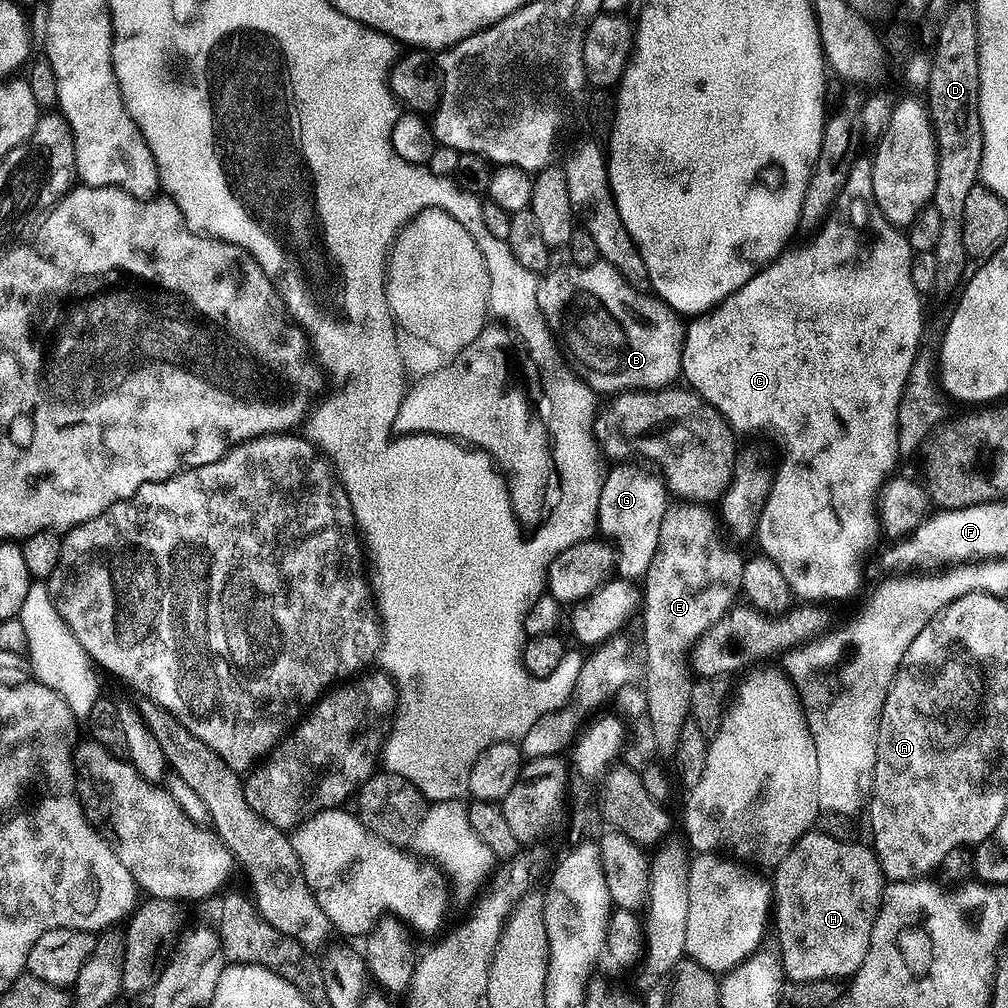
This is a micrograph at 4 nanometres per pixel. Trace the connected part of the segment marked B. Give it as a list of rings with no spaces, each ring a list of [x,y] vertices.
[[[597,262],[567,267],[553,267],[539,281],[538,306],[546,318],[548,327],[558,332],[560,328],[559,335],[562,337],[563,347],[574,361],[575,367],[579,369],[580,379],[585,380],[597,394],[655,390],[675,385],[681,375],[680,363],[686,327],[685,321],[676,311],[655,295],[642,293],[630,286],[612,264]]]

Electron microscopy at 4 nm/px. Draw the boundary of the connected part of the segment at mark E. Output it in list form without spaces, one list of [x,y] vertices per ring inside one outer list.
[[[691,502],[669,503],[666,518],[662,520],[662,534],[658,540],[656,558],[648,567],[648,573],[642,577],[642,656],[646,661],[642,684],[648,687],[644,692],[644,708],[648,711],[647,727],[655,734],[656,747],[661,753],[675,753],[682,726],[692,711],[694,668],[690,663],[690,653],[697,642],[703,640],[708,631],[728,615],[728,611],[742,596],[740,587],[745,557],[727,548],[723,539],[725,540],[725,537],[718,527],[717,513],[711,507]]]

